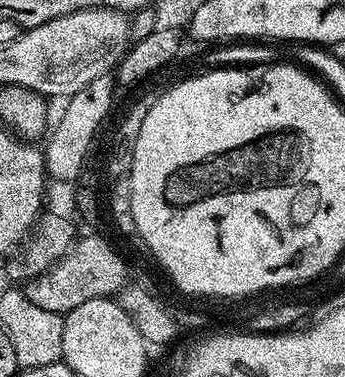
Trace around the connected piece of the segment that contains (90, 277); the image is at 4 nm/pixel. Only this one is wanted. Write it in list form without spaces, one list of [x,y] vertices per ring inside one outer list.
[[[105,235],[86,236],[75,239],[74,247],[57,260],[46,272],[41,272],[35,280],[27,280],[24,291],[28,302],[49,312],[65,314],[76,310],[80,302],[88,302],[101,296],[110,298],[127,287],[127,261],[121,251]]]

